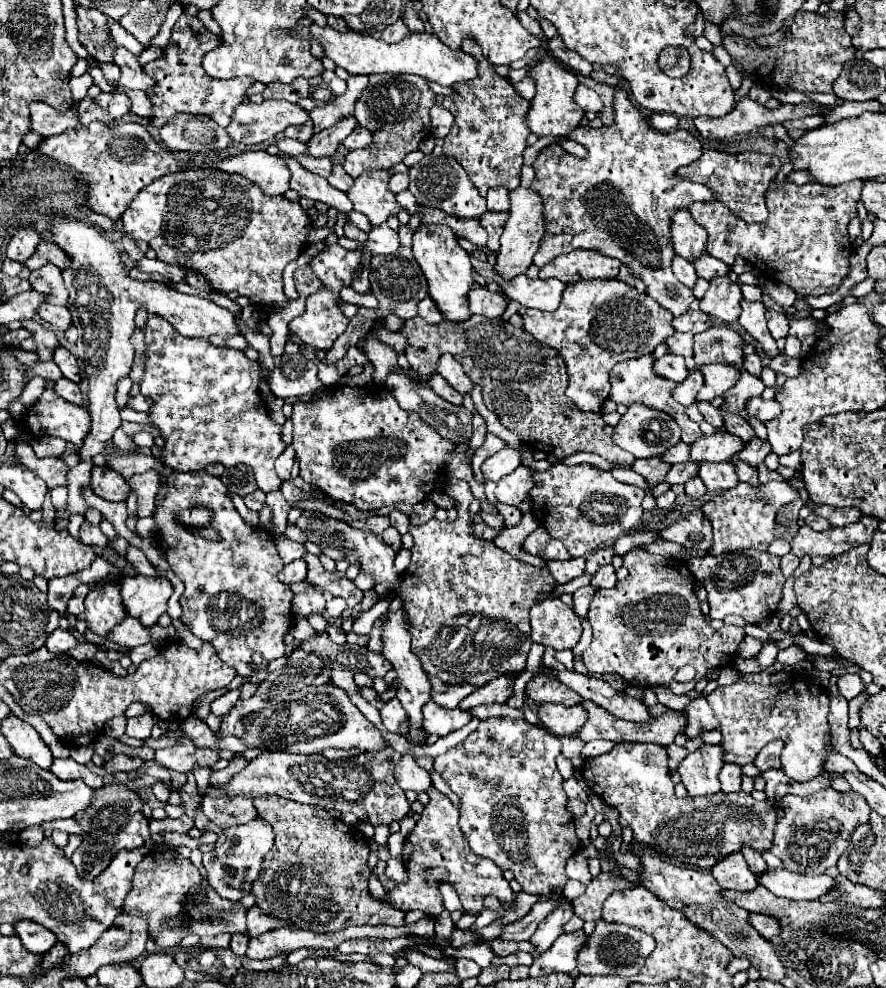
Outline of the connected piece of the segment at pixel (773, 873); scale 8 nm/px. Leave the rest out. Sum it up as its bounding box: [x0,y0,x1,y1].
[757,869,833,899]

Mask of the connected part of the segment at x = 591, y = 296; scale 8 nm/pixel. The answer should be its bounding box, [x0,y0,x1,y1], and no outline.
[523,279,675,413]

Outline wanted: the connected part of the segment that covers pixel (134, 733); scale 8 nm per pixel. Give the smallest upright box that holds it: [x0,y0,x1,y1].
[125,711,155,739]

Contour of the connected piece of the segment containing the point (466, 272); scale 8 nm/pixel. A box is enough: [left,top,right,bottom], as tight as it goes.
[413,225,473,321]

